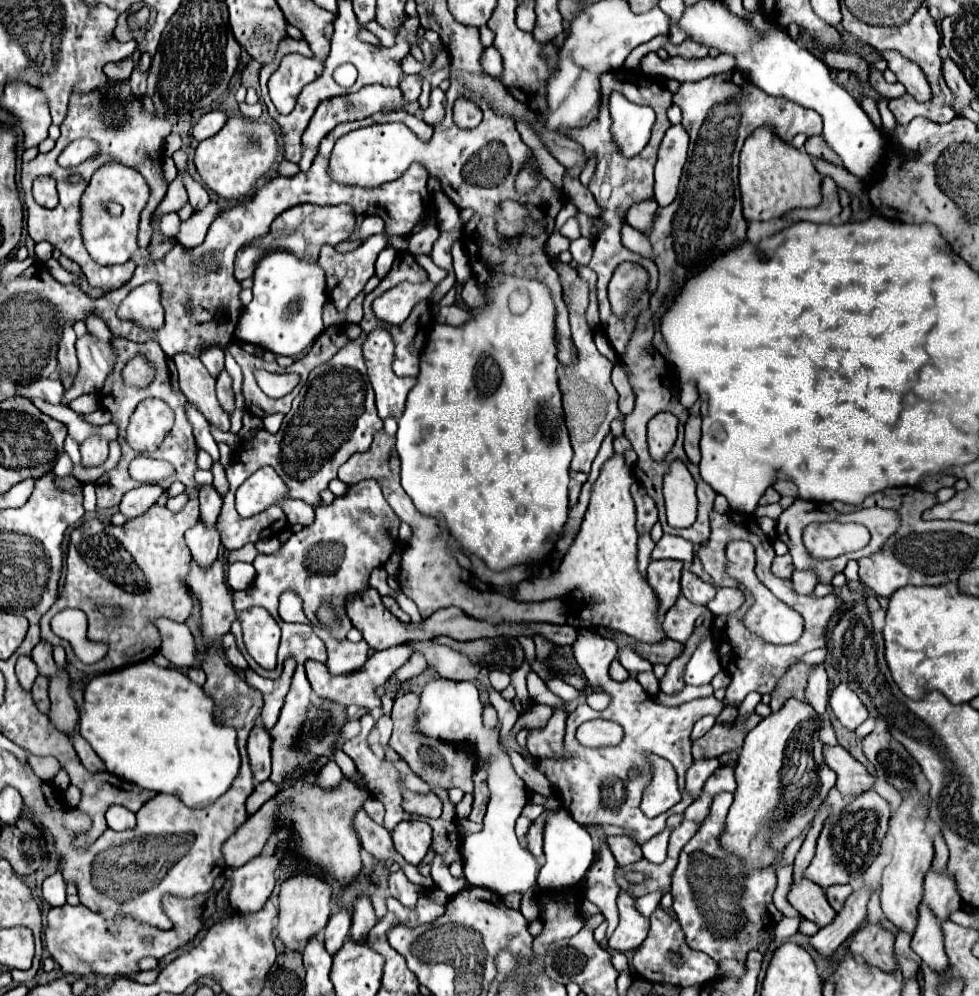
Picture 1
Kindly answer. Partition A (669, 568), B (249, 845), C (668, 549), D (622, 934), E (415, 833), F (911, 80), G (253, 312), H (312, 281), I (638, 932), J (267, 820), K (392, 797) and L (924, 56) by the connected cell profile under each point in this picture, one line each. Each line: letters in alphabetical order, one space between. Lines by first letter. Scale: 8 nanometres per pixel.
A
B J
C
D I
E
F
G H
K
L

